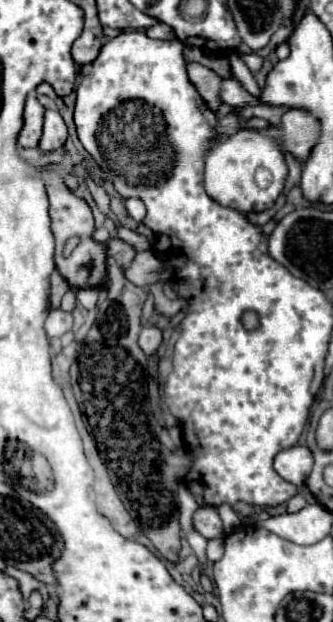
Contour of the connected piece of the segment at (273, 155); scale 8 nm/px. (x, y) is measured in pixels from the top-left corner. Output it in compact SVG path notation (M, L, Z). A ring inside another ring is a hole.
M239 130L237 134L217 142L205 158L205 190L221 206L235 208L239 212L263 212L273 206L275 198L281 194L287 178L287 164L279 144L257 130ZM263 166L273 174L273 180L267 188L255 184L255 170Z

